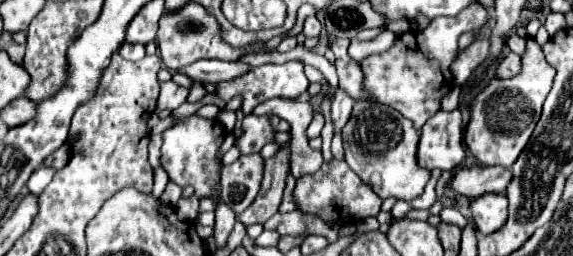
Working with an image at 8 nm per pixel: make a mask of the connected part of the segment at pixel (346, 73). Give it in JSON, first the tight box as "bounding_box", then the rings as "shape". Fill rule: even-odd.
{"bounding_box":[331,39,367,99],"shape":[[[335,39],[331,43],[331,51],[335,53],[335,69],[339,75],[339,87],[343,87],[343,91],[347,91],[347,95],[351,95],[353,99],[367,99],[367,95],[361,89],[361,81],[363,81],[361,67],[353,63],[351,57],[347,55],[349,43],[351,39]]]}

